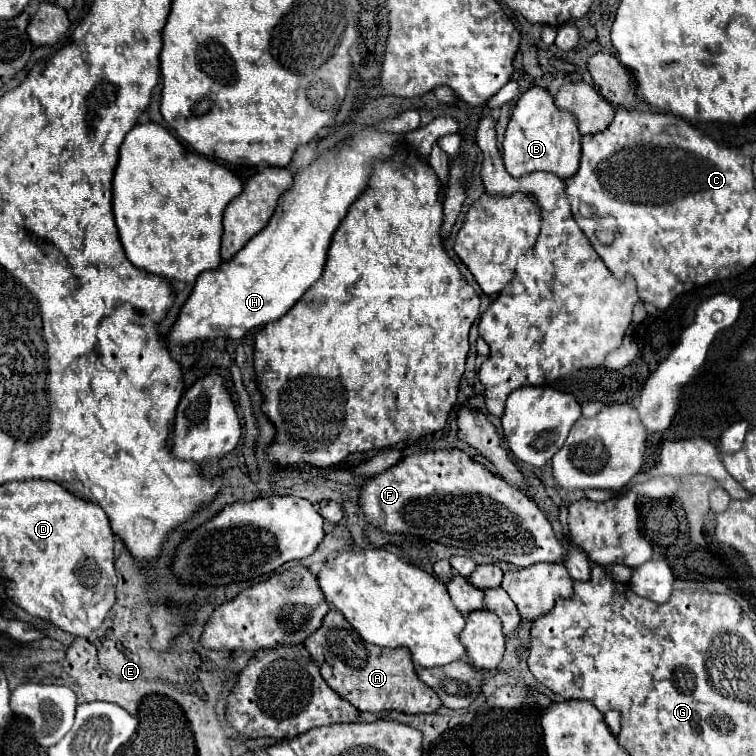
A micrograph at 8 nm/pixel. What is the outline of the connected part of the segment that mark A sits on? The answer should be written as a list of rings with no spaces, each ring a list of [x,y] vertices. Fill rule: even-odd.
[[[329,610],[329,614],[323,618],[323,626],[307,636],[305,648],[319,666],[323,680],[359,712],[401,710],[409,714],[431,714],[441,706],[437,694],[417,678],[407,648],[379,648],[363,642],[339,610]]]

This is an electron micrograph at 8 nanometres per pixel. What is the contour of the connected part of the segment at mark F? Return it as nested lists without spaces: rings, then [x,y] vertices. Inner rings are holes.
[[[459,448],[421,450],[411,456],[405,456],[385,472],[367,478],[359,492],[359,506],[369,524],[379,528],[381,532],[389,534],[421,532],[423,538],[441,542],[445,546],[477,552],[493,560],[503,560],[521,568],[527,568],[537,562],[557,562],[567,554],[565,546],[561,544],[547,516],[537,508],[537,504],[525,492],[509,486],[501,476],[493,474],[489,468],[485,468]]]

